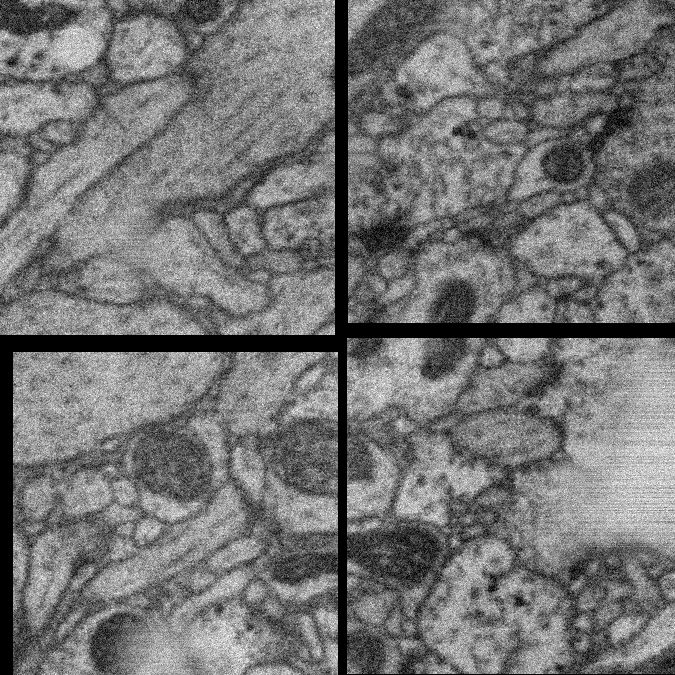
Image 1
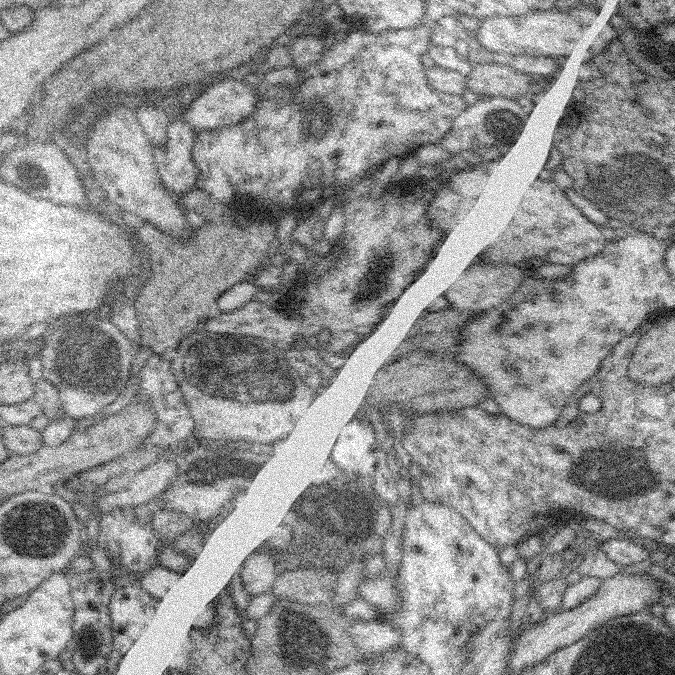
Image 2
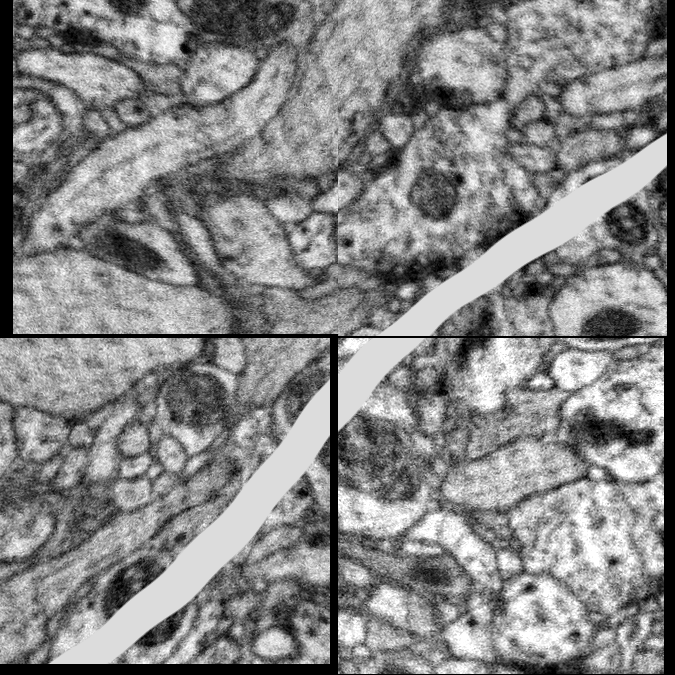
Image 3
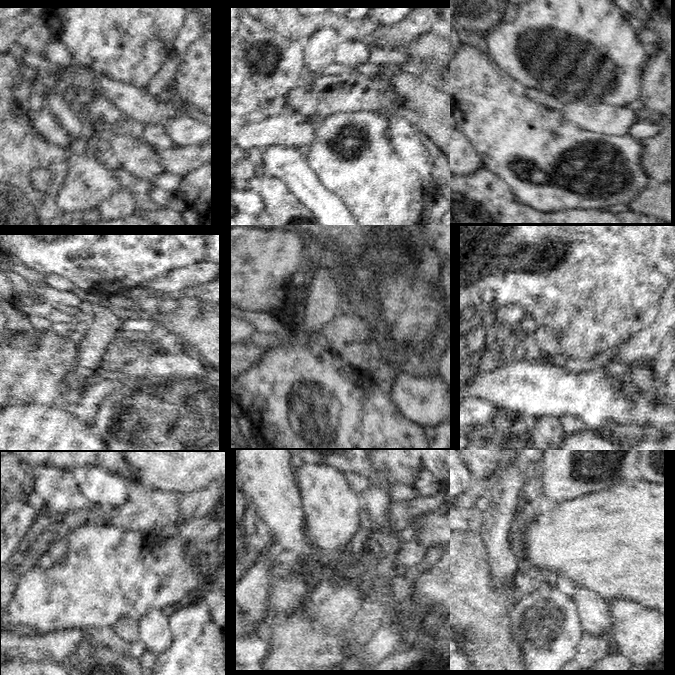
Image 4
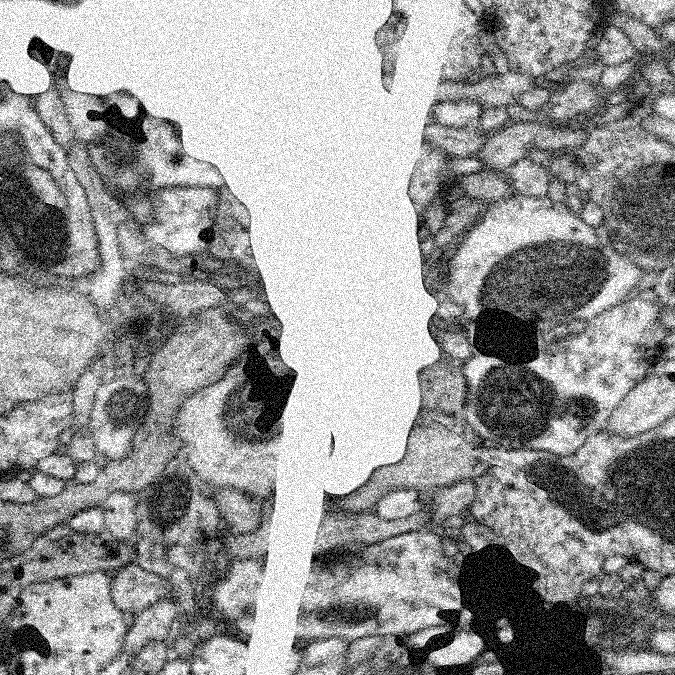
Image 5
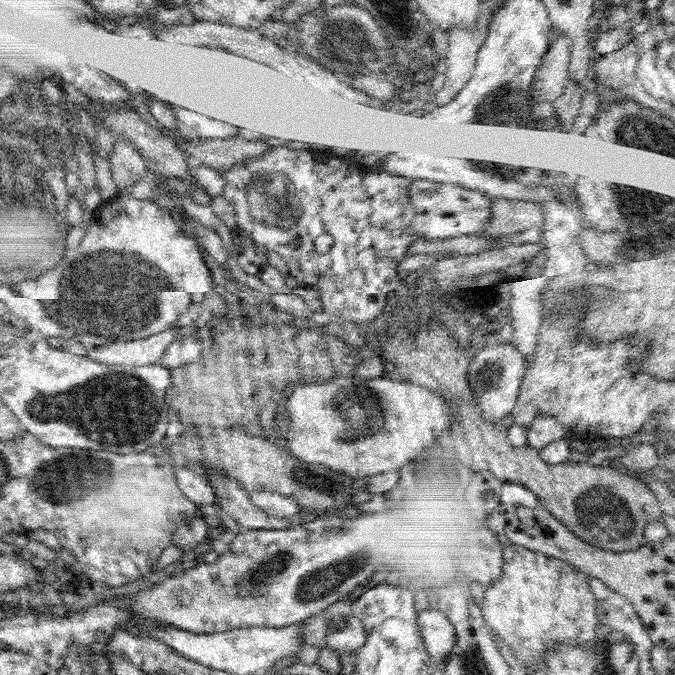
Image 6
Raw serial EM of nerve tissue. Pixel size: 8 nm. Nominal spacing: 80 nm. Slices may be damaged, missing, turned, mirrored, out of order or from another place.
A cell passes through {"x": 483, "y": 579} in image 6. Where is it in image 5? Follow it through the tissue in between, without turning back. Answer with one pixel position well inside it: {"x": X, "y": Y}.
{"x": 135, "y": 588}

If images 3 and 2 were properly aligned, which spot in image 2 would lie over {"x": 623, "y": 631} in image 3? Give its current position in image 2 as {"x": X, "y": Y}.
{"x": 522, "y": 571}

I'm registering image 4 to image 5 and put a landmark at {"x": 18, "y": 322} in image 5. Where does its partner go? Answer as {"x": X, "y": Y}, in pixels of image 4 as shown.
{"x": 642, "y": 528}

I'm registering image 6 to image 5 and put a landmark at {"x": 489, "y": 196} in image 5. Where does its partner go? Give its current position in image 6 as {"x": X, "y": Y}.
{"x": 165, "y": 202}

